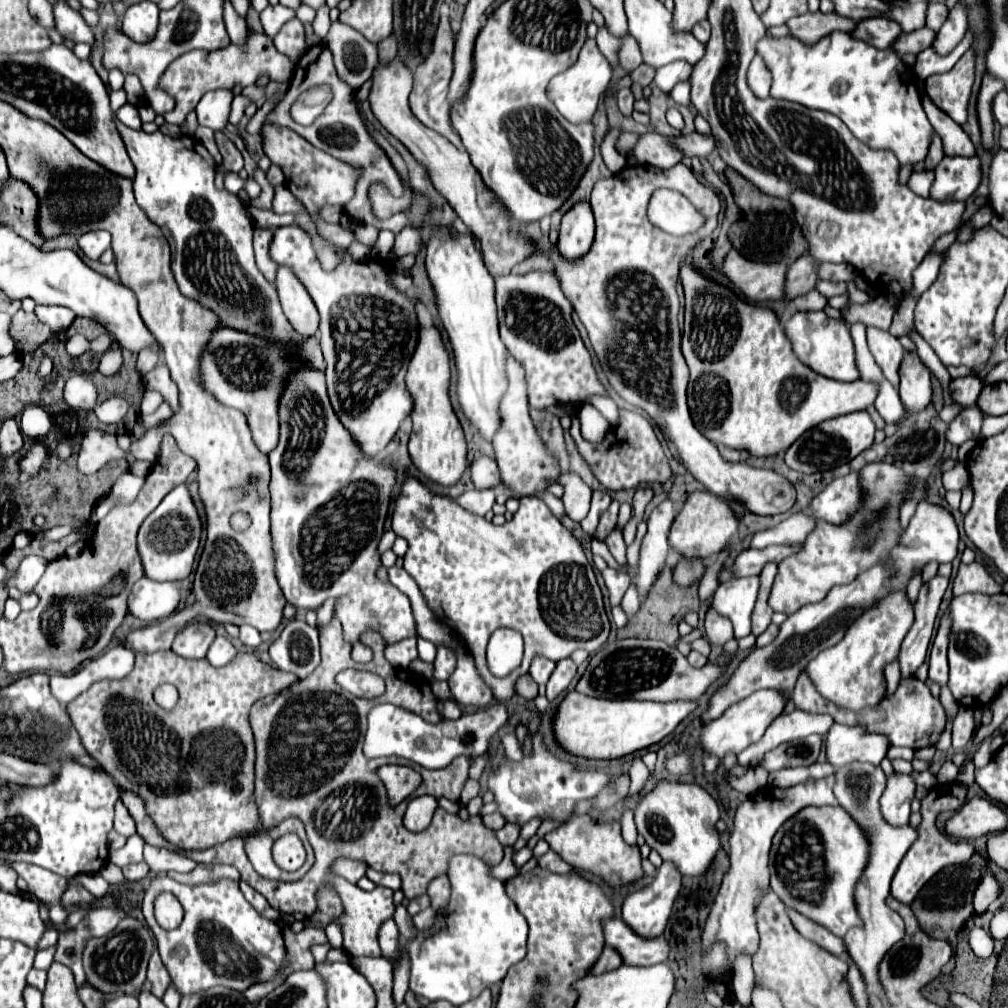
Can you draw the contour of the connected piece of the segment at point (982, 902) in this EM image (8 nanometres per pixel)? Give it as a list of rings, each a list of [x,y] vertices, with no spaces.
[[[986,873],[982,879],[980,879],[980,883],[978,883],[978,887],[976,887],[976,893],[974,893],[974,909],[976,909],[976,913],[980,915],[980,913],[984,913],[986,911],[986,907],[998,897],[998,883],[994,881],[994,877],[990,875],[990,873]]]

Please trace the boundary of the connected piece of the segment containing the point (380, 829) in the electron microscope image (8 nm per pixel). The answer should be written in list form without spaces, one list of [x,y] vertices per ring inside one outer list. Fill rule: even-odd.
[[[332,617],[326,625],[318,627],[322,661],[306,679],[298,679],[288,689],[278,693],[272,701],[256,701],[250,711],[250,725],[256,737],[256,781],[254,799],[258,807],[260,821],[264,829],[270,831],[280,821],[288,817],[298,817],[304,827],[308,841],[314,849],[316,863],[298,881],[274,881],[260,877],[248,857],[244,845],[244,835],[234,835],[226,843],[214,845],[204,851],[188,851],[186,855],[198,863],[224,863],[234,865],[242,881],[254,887],[266,897],[266,901],[280,913],[302,913],[306,917],[316,911],[316,891],[320,887],[320,877],[332,877],[330,865],[338,857],[350,857],[364,861],[376,871],[396,873],[402,879],[402,891],[406,899],[414,899],[426,893],[428,883],[440,875],[448,873],[448,863],[454,855],[474,855],[488,865],[498,865],[502,861],[502,845],[496,839],[496,831],[486,827],[480,816],[462,820],[438,807],[429,829],[412,833],[402,825],[402,813],[408,799],[400,805],[388,805],[388,795],[382,779],[378,777],[378,767],[396,763],[410,765],[422,775],[422,787],[418,795],[432,793],[436,797],[460,799],[460,791],[468,779],[468,757],[456,757],[444,769],[424,769],[402,757],[380,757],[368,759],[362,753],[362,741],[366,735],[368,711],[378,703],[392,703],[406,711],[420,715],[428,723],[440,723],[442,717],[436,709],[438,699],[430,689],[430,681],[414,671],[404,671],[392,667],[386,657],[386,641],[376,631],[366,631],[360,641],[374,651],[374,659],[366,665],[354,663],[350,657],[352,643],[342,635],[342,625]],[[344,669],[366,669],[386,679],[386,693],[378,699],[358,699],[356,695],[344,691],[336,683],[336,675]]]

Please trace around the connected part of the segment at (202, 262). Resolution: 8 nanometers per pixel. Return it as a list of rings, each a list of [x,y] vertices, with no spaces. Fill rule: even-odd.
[[[116,119],[116,129],[124,141],[126,153],[136,167],[134,177],[134,195],[138,205],[150,217],[154,225],[158,225],[172,249],[172,273],[184,297],[194,299],[204,309],[212,311],[218,317],[218,325],[232,327],[236,331],[244,331],[250,335],[258,335],[270,339],[274,343],[284,343],[294,347],[302,345],[302,337],[292,329],[286,315],[282,313],[276,287],[260,273],[254,261],[254,247],[252,247],[252,231],[254,225],[246,219],[246,209],[240,199],[228,191],[218,191],[214,185],[216,163],[206,147],[196,141],[194,137],[168,137],[162,131],[144,133],[134,131],[122,125]]]

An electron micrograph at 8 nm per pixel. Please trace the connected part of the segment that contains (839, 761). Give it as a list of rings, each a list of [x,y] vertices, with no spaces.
[[[834,723],[826,735],[826,757],[834,767],[842,767],[852,761],[868,761],[880,765],[888,747],[888,737],[870,735],[862,727]]]

